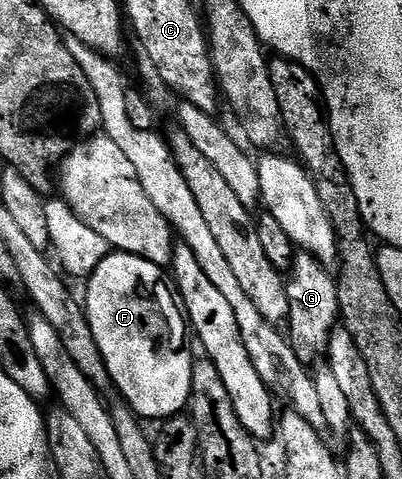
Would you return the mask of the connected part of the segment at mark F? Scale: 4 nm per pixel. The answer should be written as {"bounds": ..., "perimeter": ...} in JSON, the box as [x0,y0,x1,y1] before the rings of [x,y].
{"bounds":[83,252,195,420],"perimeter":[[[111,252],[99,264],[99,268],[95,268],[95,272],[89,275],[85,290],[85,298],[83,294],[83,305],[85,315],[91,324],[91,332],[95,336],[95,344],[99,344],[99,352],[105,361],[105,367],[109,372],[109,381],[115,387],[121,389],[124,401],[131,407],[137,417],[141,420],[149,420],[153,414],[158,414],[161,420],[168,420],[174,416],[180,415],[182,411],[189,405],[189,393],[191,392],[191,372],[195,361],[194,355],[189,355],[189,350],[185,347],[185,330],[187,334],[187,318],[183,313],[182,307],[179,305],[178,295],[175,293],[174,287],[165,283],[166,271],[162,267],[151,264],[151,260],[143,260],[134,254],[122,254],[120,252]]]}

